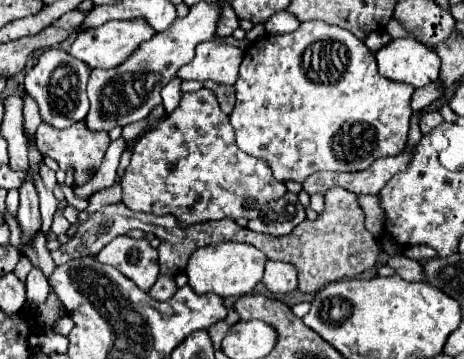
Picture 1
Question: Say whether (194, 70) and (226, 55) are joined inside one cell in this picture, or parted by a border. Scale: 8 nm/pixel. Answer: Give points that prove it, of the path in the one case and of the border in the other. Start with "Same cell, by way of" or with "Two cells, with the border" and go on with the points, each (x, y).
Same cell, by way of (210, 65)

